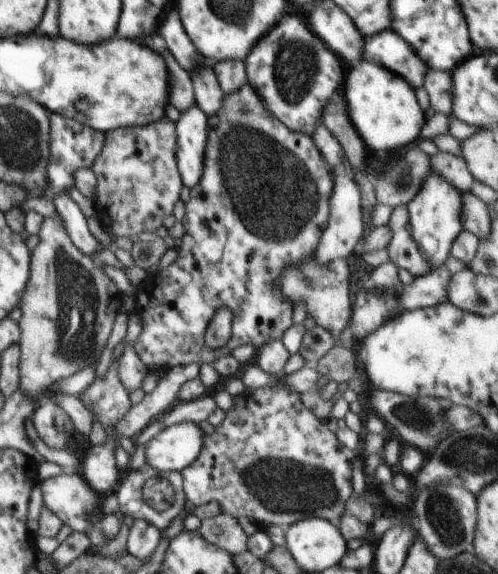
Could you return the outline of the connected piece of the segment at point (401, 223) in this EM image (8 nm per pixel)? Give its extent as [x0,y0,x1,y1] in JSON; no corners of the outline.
[387,204,434,277]

